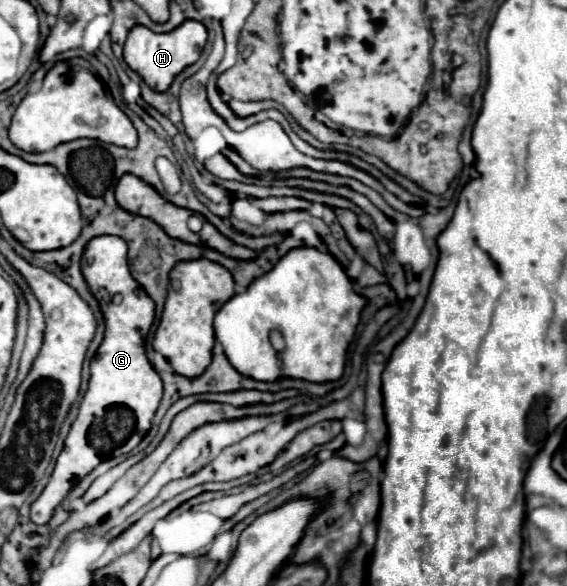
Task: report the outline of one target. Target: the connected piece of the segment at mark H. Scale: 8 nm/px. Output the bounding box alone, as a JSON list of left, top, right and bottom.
[124,19,208,91]

